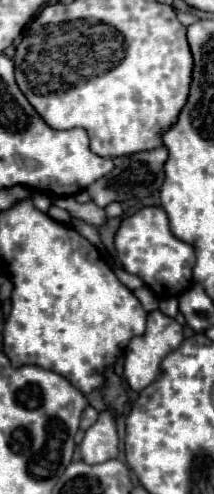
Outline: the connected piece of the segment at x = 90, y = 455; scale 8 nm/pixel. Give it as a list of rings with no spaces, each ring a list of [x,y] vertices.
[[[109,410],[101,412],[99,420],[85,432],[79,450],[85,464],[101,464],[105,460],[117,458],[119,436],[117,436],[115,416]]]

